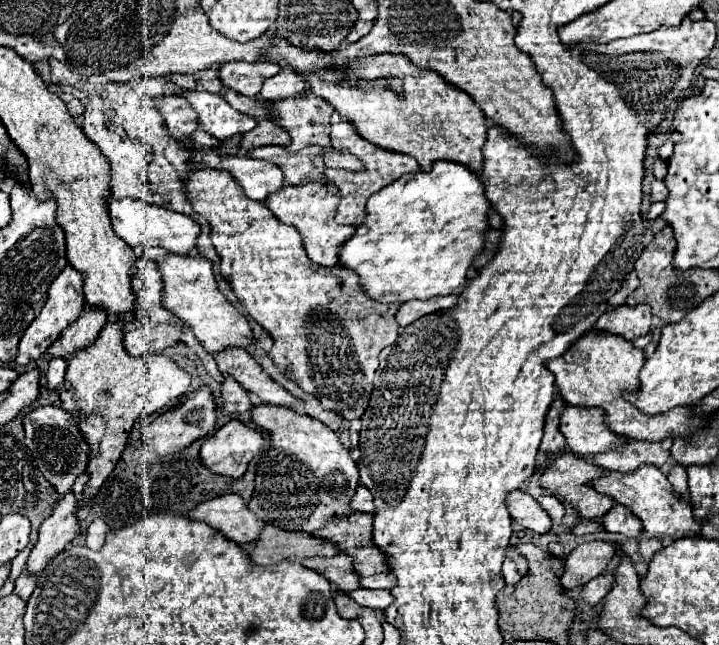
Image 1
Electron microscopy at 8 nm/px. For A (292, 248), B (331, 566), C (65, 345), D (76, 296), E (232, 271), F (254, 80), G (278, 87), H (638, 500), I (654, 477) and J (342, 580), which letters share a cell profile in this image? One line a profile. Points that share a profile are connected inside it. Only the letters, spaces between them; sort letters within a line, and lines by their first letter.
A E
B J
C
D
F
G
H I

